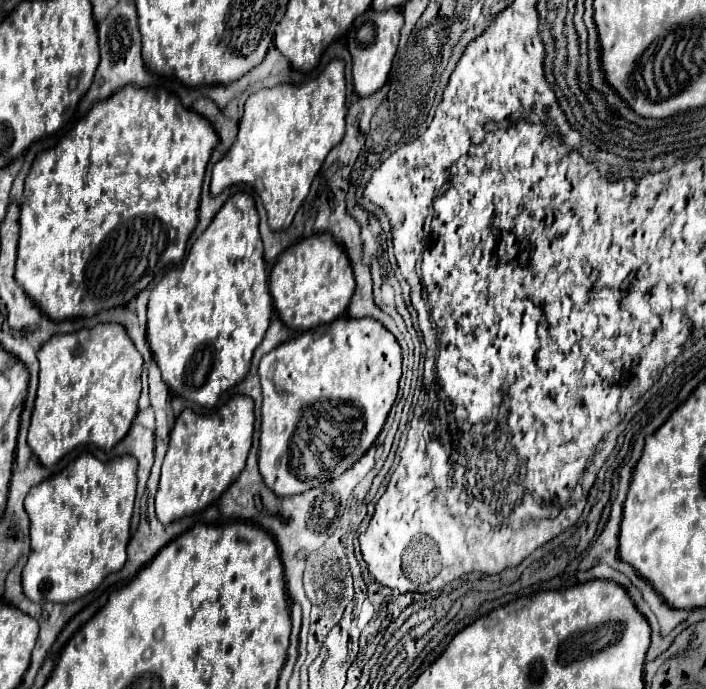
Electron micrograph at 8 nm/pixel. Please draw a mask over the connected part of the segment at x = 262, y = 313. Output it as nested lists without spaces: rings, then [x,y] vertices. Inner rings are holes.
[[[236,192],[226,200],[204,234],[192,244],[184,264],[170,270],[152,290],[148,302],[148,342],[160,366],[162,380],[176,396],[214,406],[222,392],[242,382],[254,350],[262,342],[272,316],[272,298],[264,270],[262,242],[258,234],[258,212],[252,196]]]

